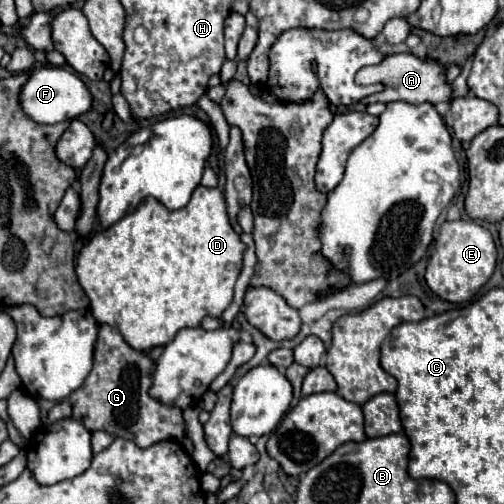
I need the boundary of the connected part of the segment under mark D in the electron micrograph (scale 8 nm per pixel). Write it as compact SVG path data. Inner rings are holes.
M199 185L183 209L171 211L149 197L133 213L125 215L109 229L95 233L77 257L77 277L91 301L95 319L119 329L133 349L149 351L157 345L171 343L175 333L183 327L199 327L201 319L207 315L219 317L233 301L233 287L241 271L245 249L225 215L223 193Z

